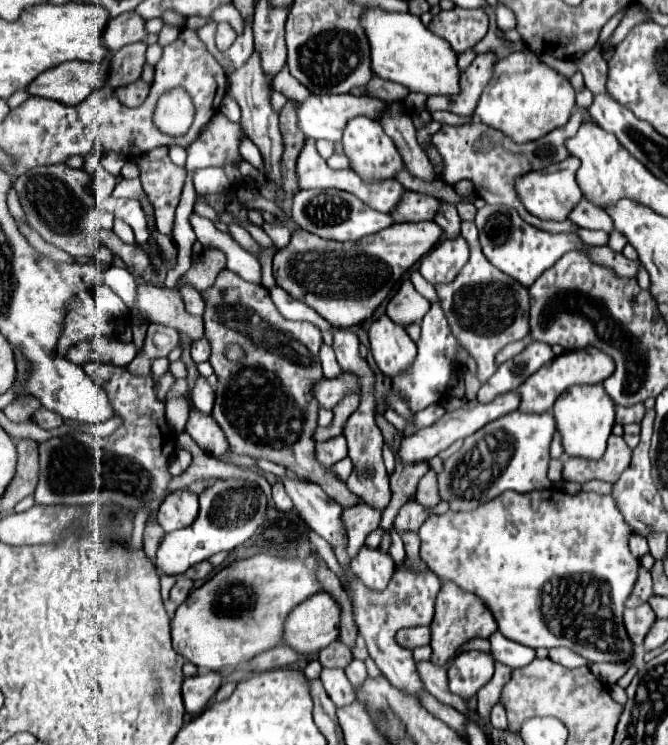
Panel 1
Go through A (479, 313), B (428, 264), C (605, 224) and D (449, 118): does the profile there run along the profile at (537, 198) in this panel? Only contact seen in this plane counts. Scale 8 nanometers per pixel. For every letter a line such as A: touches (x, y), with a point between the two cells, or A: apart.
A: apart
B: apart
C: touches (573, 207)
D: apart

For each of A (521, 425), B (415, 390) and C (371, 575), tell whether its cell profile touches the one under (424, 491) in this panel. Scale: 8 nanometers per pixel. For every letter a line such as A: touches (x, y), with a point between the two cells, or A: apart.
A: touches (437, 488)
B: apart
C: apart

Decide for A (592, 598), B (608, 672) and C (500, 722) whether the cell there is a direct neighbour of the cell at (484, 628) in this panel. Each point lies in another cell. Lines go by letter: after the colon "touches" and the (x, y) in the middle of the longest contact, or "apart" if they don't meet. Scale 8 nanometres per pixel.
A: touches (477, 598)
B: apart
C: apart

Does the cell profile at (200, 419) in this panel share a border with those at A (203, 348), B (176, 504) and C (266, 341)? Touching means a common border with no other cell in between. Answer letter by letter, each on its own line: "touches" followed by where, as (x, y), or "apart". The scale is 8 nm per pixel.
A: apart
B: apart
C: touches (221, 429)

